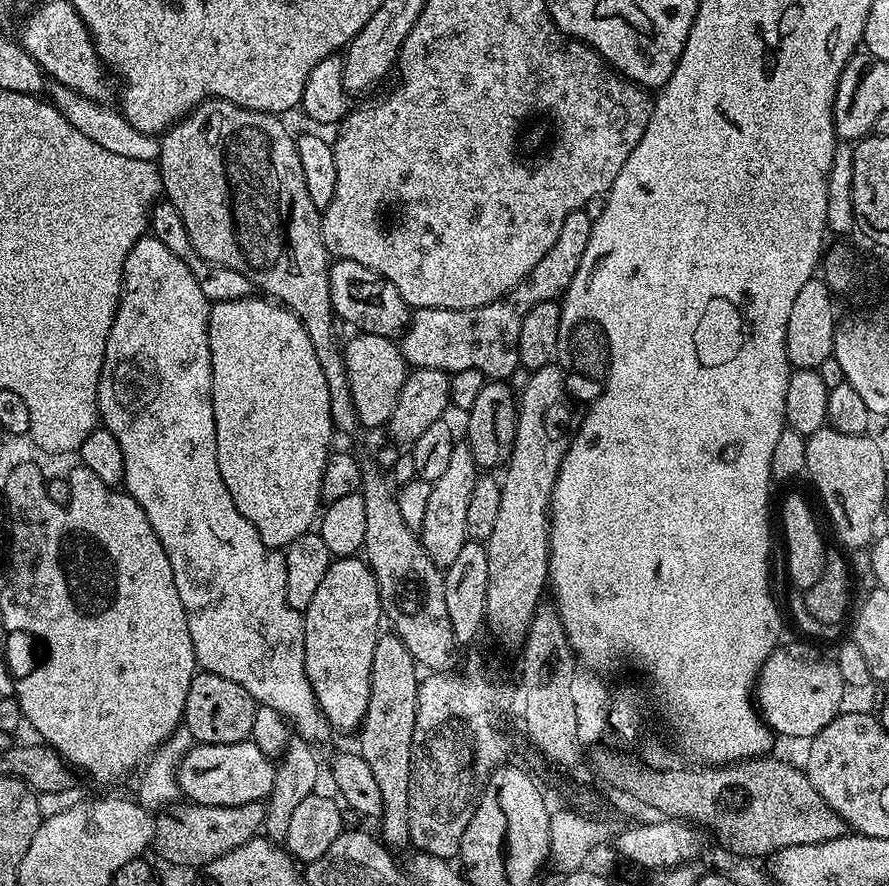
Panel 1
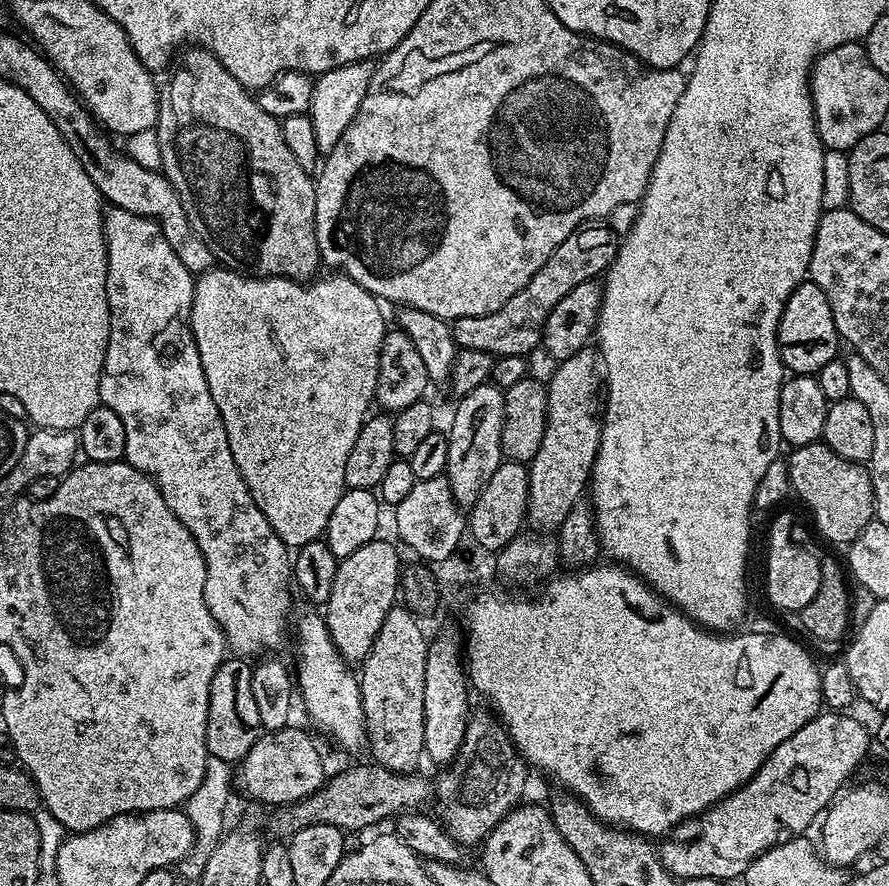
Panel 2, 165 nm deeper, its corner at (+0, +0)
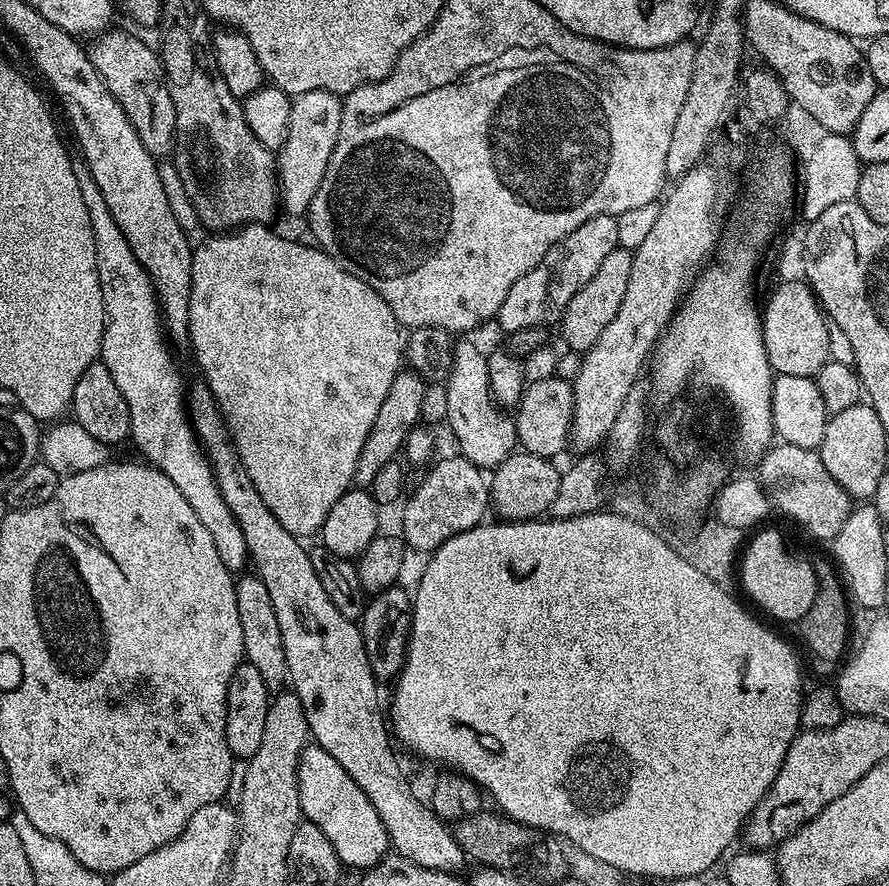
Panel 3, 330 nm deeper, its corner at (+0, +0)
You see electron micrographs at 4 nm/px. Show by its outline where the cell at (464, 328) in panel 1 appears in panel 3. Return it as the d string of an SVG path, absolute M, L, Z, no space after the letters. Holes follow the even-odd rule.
M595 216L582 222L578 230L558 241L546 254L546 258L534 266L534 270L522 274L522 278L510 286L506 302L502 302L495 315L495 319L500 320L501 333L555 325L564 315L570 298L574 298L574 294L578 294L578 290L582 290L582 286L586 286L594 274L598 274L606 254L619 247L617 217Z

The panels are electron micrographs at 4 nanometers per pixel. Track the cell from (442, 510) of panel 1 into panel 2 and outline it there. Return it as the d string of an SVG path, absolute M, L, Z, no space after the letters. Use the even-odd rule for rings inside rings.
M489 382L474 386L470 394L455 401L456 413L452 416L452 425L446 429L448 440L448 464L446 475L450 490L456 503L465 510L470 510L482 494L482 486L490 482L494 470L505 459L502 450L502 426L504 425L504 393L495 384Z

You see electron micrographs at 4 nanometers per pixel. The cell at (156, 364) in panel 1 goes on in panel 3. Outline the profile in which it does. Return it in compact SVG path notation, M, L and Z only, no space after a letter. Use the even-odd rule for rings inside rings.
M76 158L72 161L72 169L74 178L78 178L78 190L82 190L82 202L86 202L86 210L90 214L94 230L94 258L98 258L98 282L102 286L104 337L98 360L110 370L114 386L118 386L118 390L122 390L122 398L126 398L132 427L131 443L136 443L137 450L145 455L143 457L147 463L162 474L166 474L166 478L170 478L170 482L174 482L174 486L182 490L182 498L186 498L186 502L194 506L194 514L198 514L202 526L210 530L210 538L214 538L214 546L218 546L222 562L233 574L239 573L241 571L239 568L249 563L246 538L242 536L242 526L238 526L234 514L230 512L230 506L226 506L226 498L222 498L216 474L210 466L207 454L200 446L196 431L192 428L192 421L188 418L186 383L184 384L183 378L180 377L180 368L172 357L173 349L166 339L160 304L156 300L156 288L150 282L146 270L138 262L134 250L130 250L122 230L118 230L118 222L114 222L110 206L106 206L106 198L102 198L102 190L98 190L98 182L94 182L88 165L83 159Z

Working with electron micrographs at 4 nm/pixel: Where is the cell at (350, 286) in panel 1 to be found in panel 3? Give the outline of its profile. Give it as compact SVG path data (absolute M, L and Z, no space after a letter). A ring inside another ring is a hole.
M468 338L455 341L452 350L452 369L446 381L446 427L452 431L454 439L460 443L459 455L474 462L481 470L494 470L504 459L511 456L517 447L516 421L492 396L488 357Z

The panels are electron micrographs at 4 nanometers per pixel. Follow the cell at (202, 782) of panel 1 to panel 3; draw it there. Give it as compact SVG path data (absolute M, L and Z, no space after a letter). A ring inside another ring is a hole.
M315 742L309 743L300 756L298 798L303 819L326 834L345 869L367 870L389 855L386 826L382 826L374 802L362 794L362 786L358 786L358 782L354 782L354 778L350 778L350 774L346 774L346 770L342 770L342 766L338 766L338 762Z

